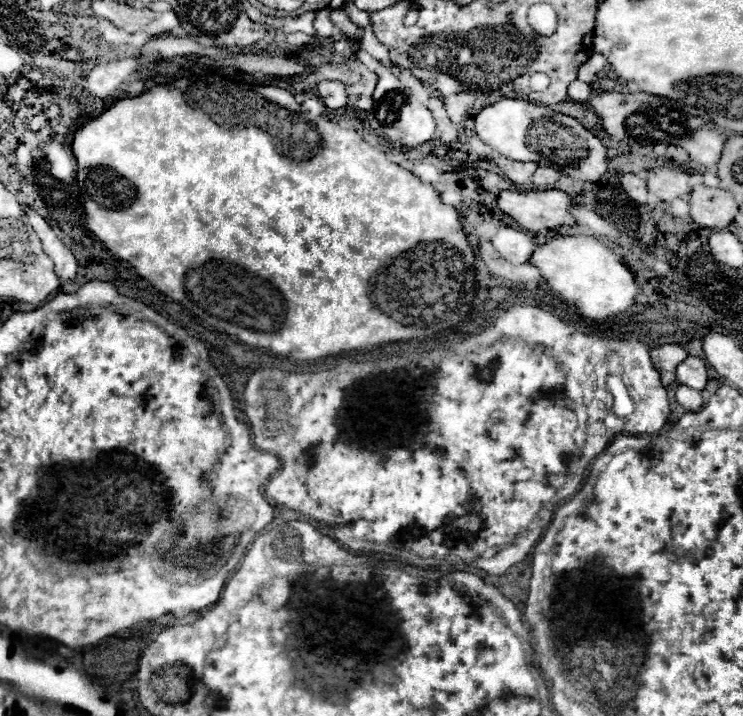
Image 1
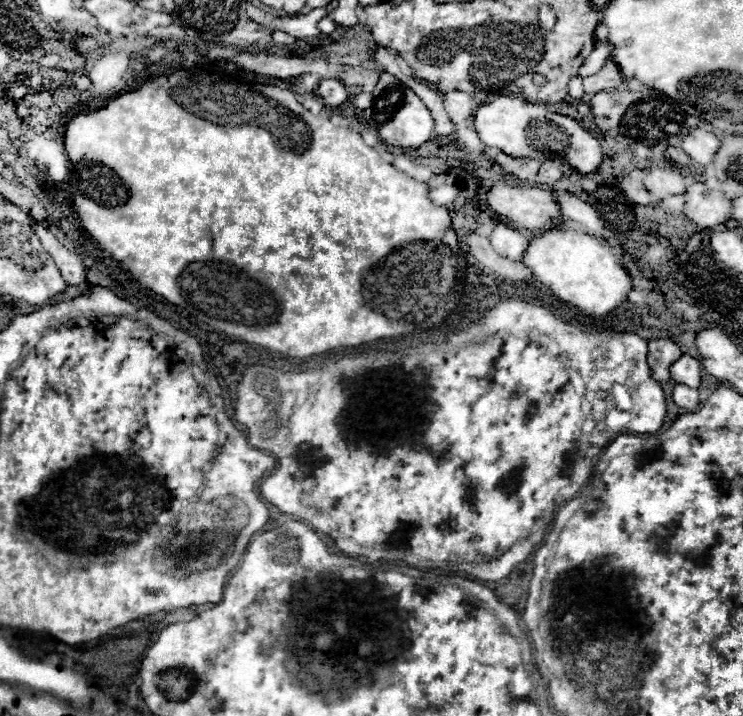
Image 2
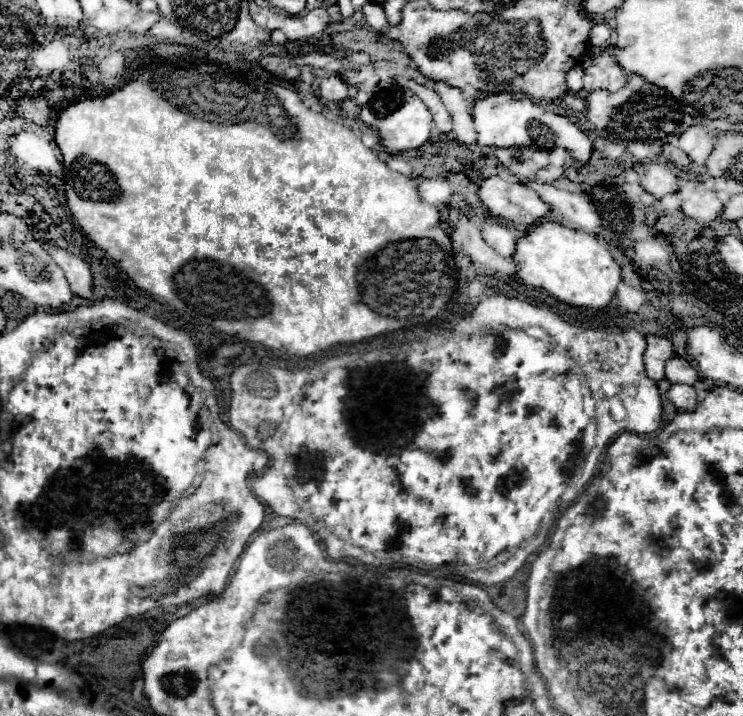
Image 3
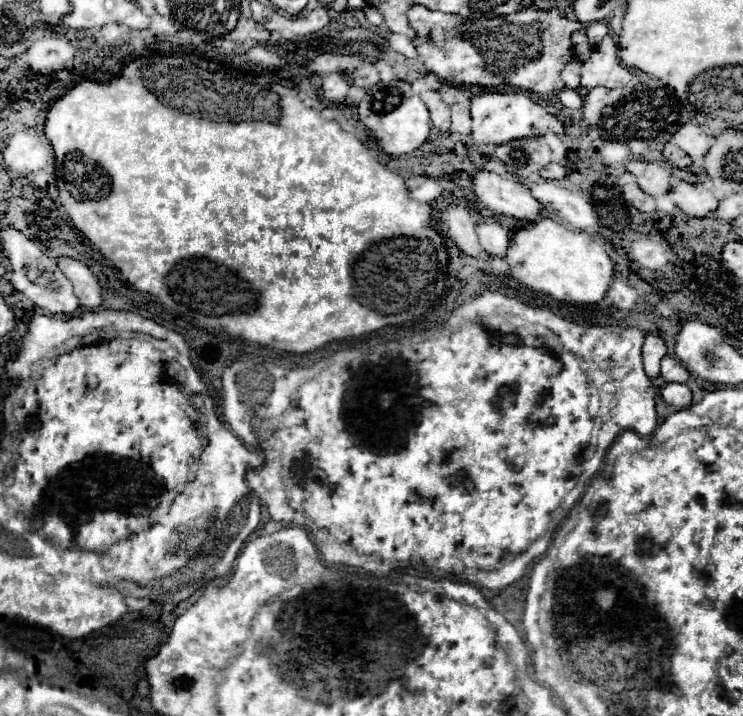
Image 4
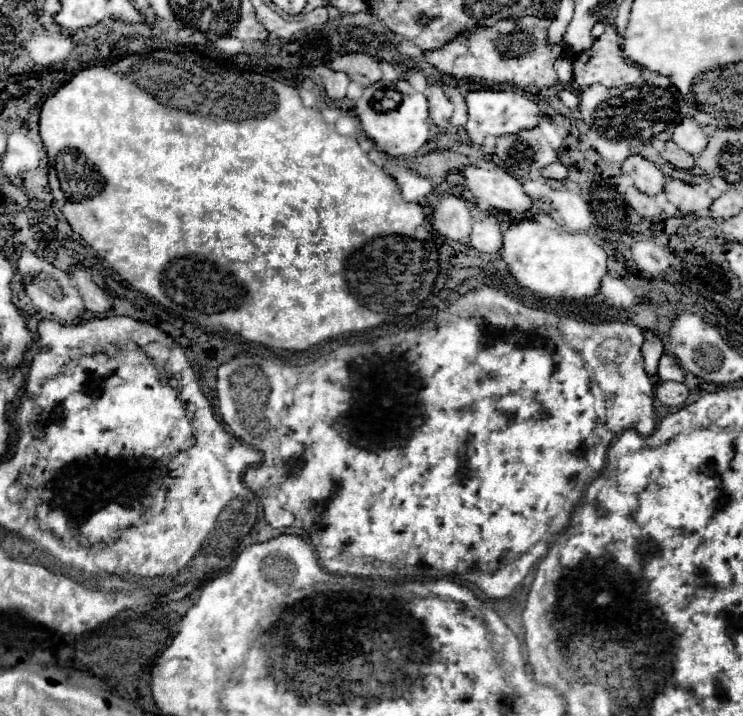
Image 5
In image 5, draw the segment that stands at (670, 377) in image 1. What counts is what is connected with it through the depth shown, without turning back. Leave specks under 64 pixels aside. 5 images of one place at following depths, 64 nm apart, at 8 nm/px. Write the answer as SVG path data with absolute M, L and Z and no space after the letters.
M644 330L644 344L642 344L642 356L644 356L644 368L646 368L646 374L648 376L654 376L658 372L658 362L660 362L660 356L664 354L664 344L662 340L652 334L650 330Z

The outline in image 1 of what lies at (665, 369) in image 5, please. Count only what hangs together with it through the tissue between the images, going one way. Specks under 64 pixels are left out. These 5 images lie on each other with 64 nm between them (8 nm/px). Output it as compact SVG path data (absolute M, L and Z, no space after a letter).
M688 356L676 370L676 382L684 386L694 386L694 390L704 390L708 382L708 368L702 358Z

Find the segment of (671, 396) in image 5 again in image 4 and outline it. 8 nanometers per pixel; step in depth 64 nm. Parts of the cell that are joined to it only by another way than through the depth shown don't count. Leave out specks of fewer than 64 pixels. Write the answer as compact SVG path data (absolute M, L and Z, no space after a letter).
M668 382L662 390L662 398L666 404L678 406L678 408L690 408L692 406L692 390L686 384Z

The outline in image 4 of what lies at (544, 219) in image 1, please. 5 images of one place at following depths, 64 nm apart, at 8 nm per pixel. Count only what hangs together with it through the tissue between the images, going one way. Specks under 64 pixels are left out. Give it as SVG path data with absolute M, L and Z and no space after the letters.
M480 172L474 176L472 188L478 200L496 214L512 216L526 222L534 222L540 216L542 204L520 182L502 178L492 172Z

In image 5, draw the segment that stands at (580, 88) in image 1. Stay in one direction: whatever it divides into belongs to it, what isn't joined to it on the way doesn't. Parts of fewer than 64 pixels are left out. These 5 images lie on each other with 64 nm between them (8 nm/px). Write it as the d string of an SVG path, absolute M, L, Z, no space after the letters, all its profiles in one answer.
M560 60L556 62L556 74L558 78L564 82L564 86L572 86L574 84L574 70L572 70L572 60Z

